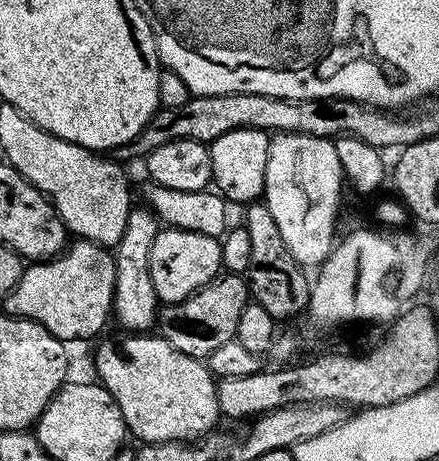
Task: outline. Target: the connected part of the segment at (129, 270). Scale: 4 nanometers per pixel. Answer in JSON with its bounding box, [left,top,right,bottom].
[114,205,161,333]

